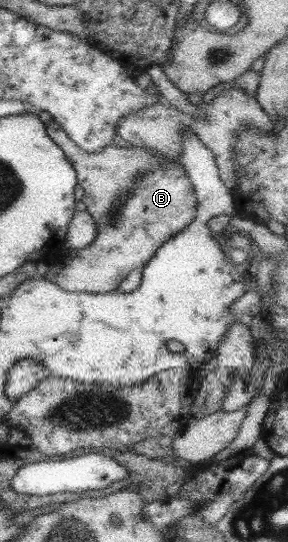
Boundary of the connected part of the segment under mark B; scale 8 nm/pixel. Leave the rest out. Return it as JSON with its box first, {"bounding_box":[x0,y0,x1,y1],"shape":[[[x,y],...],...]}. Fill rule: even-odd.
{"bounding_box":[45,121,196,293],"shape":[[[51,121],[45,124],[46,133],[60,146],[68,163],[77,174],[77,183],[84,188],[83,203],[96,223],[96,239],[82,249],[68,249],[68,255],[60,257],[52,271],[45,273],[48,281],[53,281],[63,290],[84,293],[106,293],[118,289],[121,281],[128,276],[139,274],[146,262],[167,240],[176,236],[196,217],[196,197],[188,181],[184,167],[179,163],[164,163],[158,152],[148,148],[119,148],[114,143],[103,147],[99,152],[86,153],[58,125]]]}

